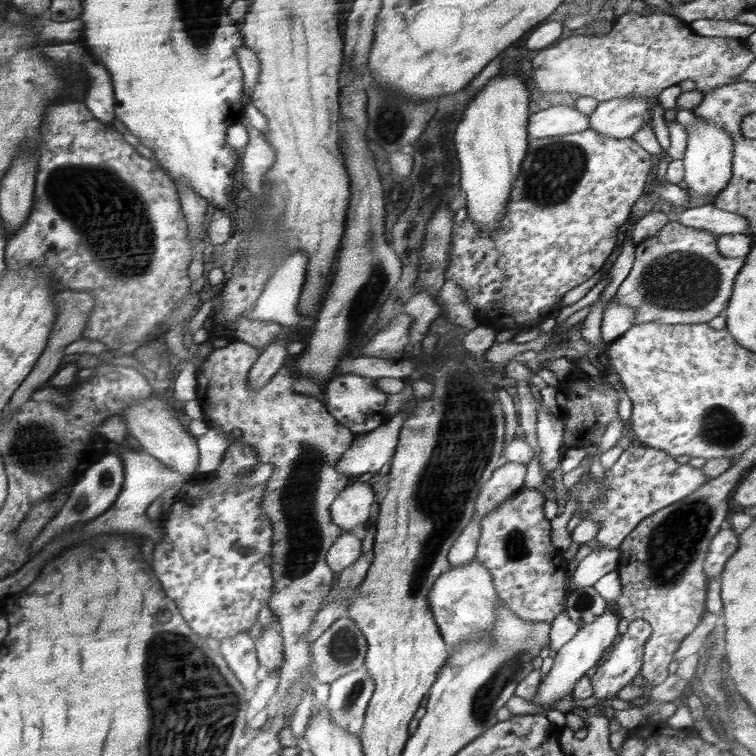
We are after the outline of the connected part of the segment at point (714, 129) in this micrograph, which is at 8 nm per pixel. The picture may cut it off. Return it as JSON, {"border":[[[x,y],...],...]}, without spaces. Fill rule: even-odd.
{"border":[[[677,107],[675,122],[680,122],[686,128],[686,134],[688,134],[686,152],[681,158],[685,170],[683,180],[688,184],[688,192],[693,190],[694,198],[705,196],[706,203],[712,203],[716,200],[716,195],[732,179],[734,141],[730,137],[730,133],[720,129],[716,124],[696,117],[696,114],[692,113],[692,109],[686,110]]]}

